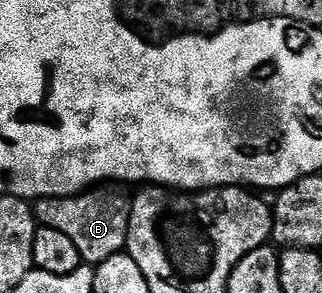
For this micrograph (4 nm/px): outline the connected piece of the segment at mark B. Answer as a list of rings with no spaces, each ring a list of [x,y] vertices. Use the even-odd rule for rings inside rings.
[[[103,182],[72,196],[51,196],[33,201],[35,221],[41,227],[68,234],[87,265],[103,264],[108,258],[119,255],[126,246],[132,196],[122,188],[125,187],[118,182]]]

